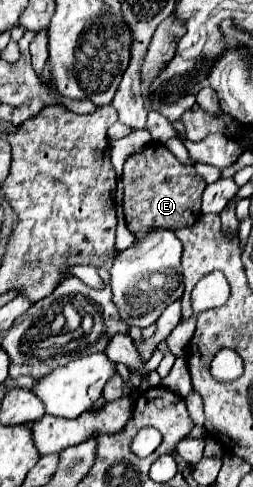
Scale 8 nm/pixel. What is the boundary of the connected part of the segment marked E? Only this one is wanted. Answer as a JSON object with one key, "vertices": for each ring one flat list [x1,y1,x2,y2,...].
{"vertices":[[149,144,145,152,131,156,123,168,123,212,127,228,143,238,149,228,183,228,201,216,205,180,193,164,181,164,163,144]]}

